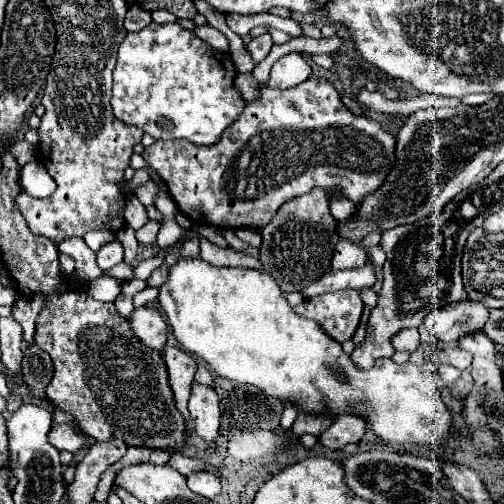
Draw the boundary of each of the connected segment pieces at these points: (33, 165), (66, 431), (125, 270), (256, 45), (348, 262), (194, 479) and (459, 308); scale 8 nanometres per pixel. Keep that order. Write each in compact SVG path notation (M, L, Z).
M30 161L20 169L18 183L22 187L22 193L36 197L36 199L46 199L54 193L56 181L48 175L44 165L40 161Z
M52 425L50 441L60 451L76 453L86 445L86 435L84 433L76 433L70 425Z
M120 263L120 265L116 265L116 269L110 269L105 273L112 275L112 277L118 277L118 279L122 279L122 281L128 281L128 279L132 279L132 265Z
M260 35L260 37L252 39L252 41L246 45L246 51L250 53L250 57L252 57L254 63L262 63L264 57L270 53L270 47L272 47L270 35Z
M340 239L332 255L332 269L352 269L356 265L364 265L364 259L368 259L368 255L362 247L348 239Z
M192 473L188 477L188 487L190 487L190 491L194 491L202 497L208 497L208 499L214 499L222 489L220 479L212 473Z
M464 299L428 313L428 317L424 319L424 327L436 339L444 343L456 343L476 331L482 331L488 321L488 315L490 315L488 307Z

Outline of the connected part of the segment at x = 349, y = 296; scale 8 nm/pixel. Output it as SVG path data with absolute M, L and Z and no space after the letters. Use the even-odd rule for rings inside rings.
M344 289L304 299L298 307L294 307L294 311L306 319L318 321L326 335L338 343L344 343L352 339L354 331L360 325L364 301L360 297L360 291Z

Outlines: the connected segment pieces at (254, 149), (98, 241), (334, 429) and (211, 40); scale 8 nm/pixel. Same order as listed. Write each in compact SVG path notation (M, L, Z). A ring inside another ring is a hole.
M308 79L288 91L260 85L258 91L258 99L246 103L240 117L214 145L204 147L182 139L158 139L154 145L144 147L144 161L160 175L178 209L192 221L212 227L246 227L260 231L272 221L284 201L308 193L308 189L340 187L344 197L360 203L384 185L396 161L396 137L378 121L350 113L326 79Z
M90 231L90 233L86 233L84 235L84 241L86 241L86 245L92 249L92 251L98 251L104 243L108 243L108 241L112 241L112 233L110 231Z
M338 415L328 431L318 439L330 449L342 449L346 443L358 443L366 433L366 419L356 415Z
M206 25L206 27L196 27L196 35L198 35L202 41L206 41L212 49L218 49L218 51L228 53L228 39L226 39L218 29L214 29L214 27L210 27L210 25Z

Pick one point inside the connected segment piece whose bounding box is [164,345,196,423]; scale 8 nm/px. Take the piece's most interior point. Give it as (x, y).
(181, 367)

